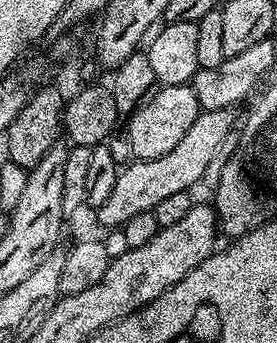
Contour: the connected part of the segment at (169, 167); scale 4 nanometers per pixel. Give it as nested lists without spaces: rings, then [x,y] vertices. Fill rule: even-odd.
[[[230,109],[202,111],[191,127],[187,128],[183,138],[167,152],[166,156],[136,159],[130,161],[129,166],[124,165],[117,175],[108,200],[96,209],[95,214],[100,224],[109,228],[119,228],[131,216],[152,210],[164,197],[179,191],[190,191],[193,185],[197,182],[199,184],[204,179],[207,165],[215,156],[215,152],[230,137],[229,132],[233,126],[232,114],[234,113]]]

